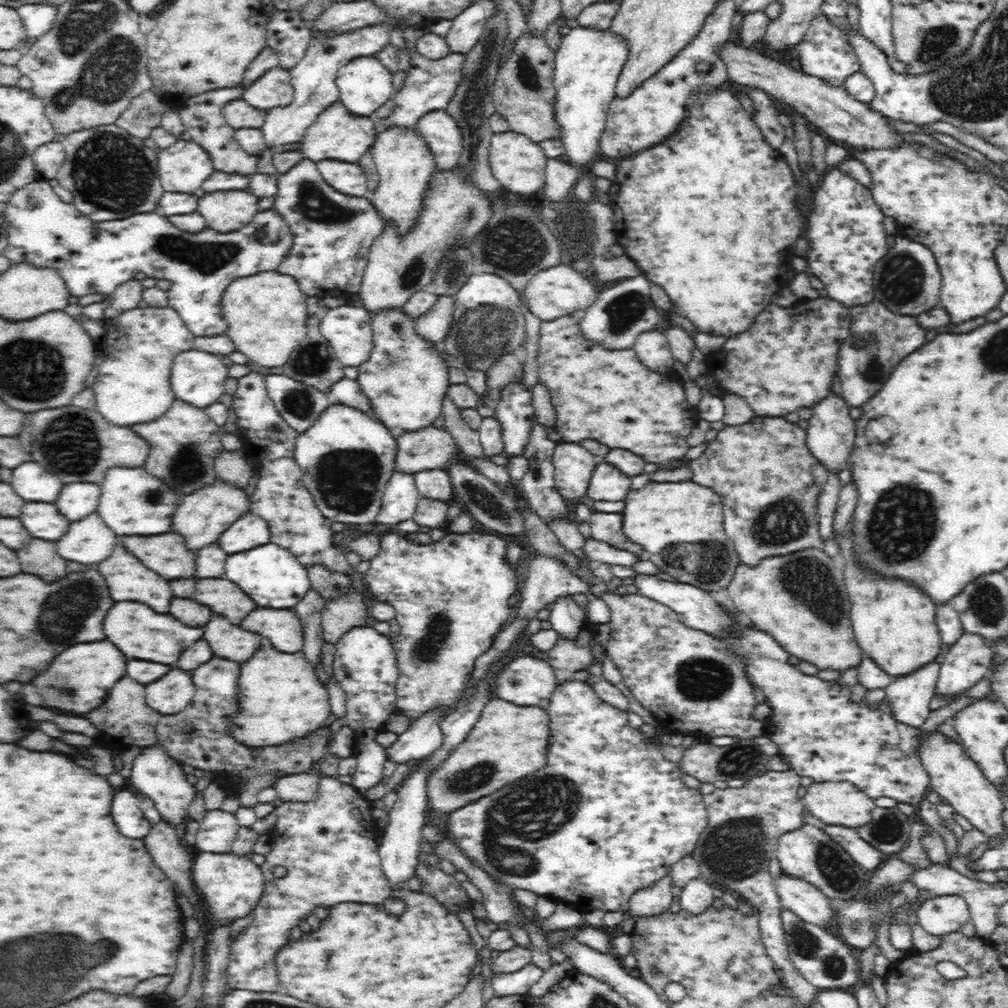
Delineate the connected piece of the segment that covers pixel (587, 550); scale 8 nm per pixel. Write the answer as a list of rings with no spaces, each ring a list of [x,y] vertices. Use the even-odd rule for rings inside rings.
[[[594,537],[585,538],[583,551],[585,558],[594,562],[595,565],[608,563],[633,568],[636,563],[642,562],[643,558],[647,557],[647,555],[636,556],[627,550],[611,547],[609,544],[594,539]]]

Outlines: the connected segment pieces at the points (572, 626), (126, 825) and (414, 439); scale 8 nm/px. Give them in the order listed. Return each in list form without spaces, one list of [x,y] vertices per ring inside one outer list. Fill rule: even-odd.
[[[560,595],[549,606],[549,620],[559,638],[566,640],[578,640],[585,613],[582,608],[572,599],[572,595]]]
[[[126,790],[119,791],[112,802],[112,818],[118,830],[126,838],[144,838],[152,828],[152,823],[144,817],[140,804],[141,798]]]
[[[430,425],[418,432],[397,436],[394,471],[414,474],[424,469],[444,469],[458,448],[444,427]]]

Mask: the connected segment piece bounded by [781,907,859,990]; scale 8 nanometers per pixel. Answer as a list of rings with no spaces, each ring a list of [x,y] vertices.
[[[784,907],[781,919],[790,960],[812,986],[821,990],[852,990],[858,985],[858,962],[852,956],[853,950],[836,933],[809,924]]]

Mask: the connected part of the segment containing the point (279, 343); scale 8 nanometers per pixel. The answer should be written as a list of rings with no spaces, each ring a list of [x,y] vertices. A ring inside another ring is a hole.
[[[274,270],[234,279],[223,292],[220,306],[223,311],[226,334],[232,339],[236,351],[246,355],[250,362],[256,362],[266,368],[284,366],[298,343],[306,336],[306,321],[309,317],[307,296],[302,294],[302,289],[298,288],[298,284],[294,282],[290,275],[283,275]]]

